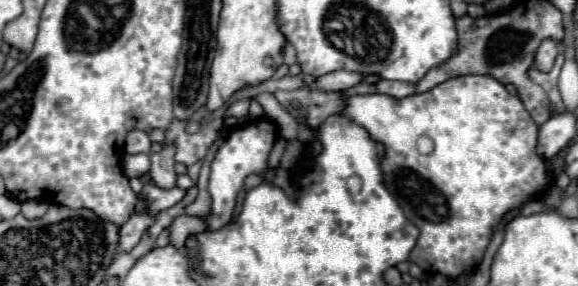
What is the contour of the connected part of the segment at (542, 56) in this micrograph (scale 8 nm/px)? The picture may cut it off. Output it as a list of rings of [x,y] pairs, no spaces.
[[[545,40],[545,42],[539,46],[537,54],[535,54],[535,62],[533,62],[535,68],[541,70],[541,72],[549,72],[549,70],[553,68],[553,64],[555,64],[557,52],[559,52],[557,44],[555,44],[553,40]]]

